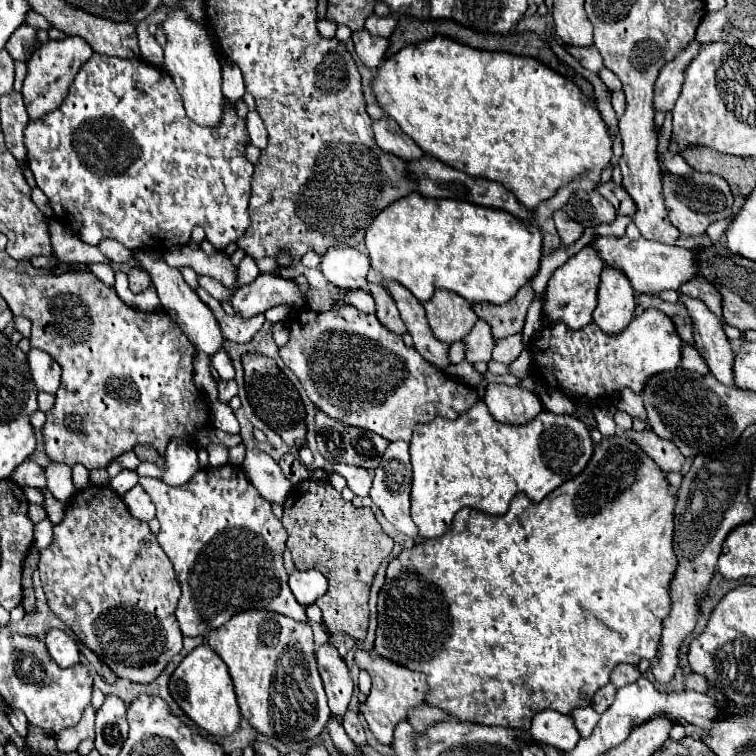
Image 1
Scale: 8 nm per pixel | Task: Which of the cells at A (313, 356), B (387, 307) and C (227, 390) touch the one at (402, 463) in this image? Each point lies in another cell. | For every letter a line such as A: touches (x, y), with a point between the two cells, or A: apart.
A: touches (399, 439)
B: apart
C: apart

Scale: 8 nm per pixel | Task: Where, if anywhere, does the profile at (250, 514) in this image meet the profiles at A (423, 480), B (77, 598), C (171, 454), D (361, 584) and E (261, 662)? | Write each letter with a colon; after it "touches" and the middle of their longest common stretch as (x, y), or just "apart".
A: apart
B: touches (177, 581)
C: touches (170, 483)
D: touches (286, 532)
E: touches (257, 609)

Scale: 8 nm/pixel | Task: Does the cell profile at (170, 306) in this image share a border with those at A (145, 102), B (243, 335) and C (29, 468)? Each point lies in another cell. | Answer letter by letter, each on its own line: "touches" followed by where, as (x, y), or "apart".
A: touches (147, 250)
B: touches (211, 313)
C: apart

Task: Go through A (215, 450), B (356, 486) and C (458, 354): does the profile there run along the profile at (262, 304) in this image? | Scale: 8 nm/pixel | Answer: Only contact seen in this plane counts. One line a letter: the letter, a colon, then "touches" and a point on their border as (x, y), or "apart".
A: apart
B: apart
C: apart

